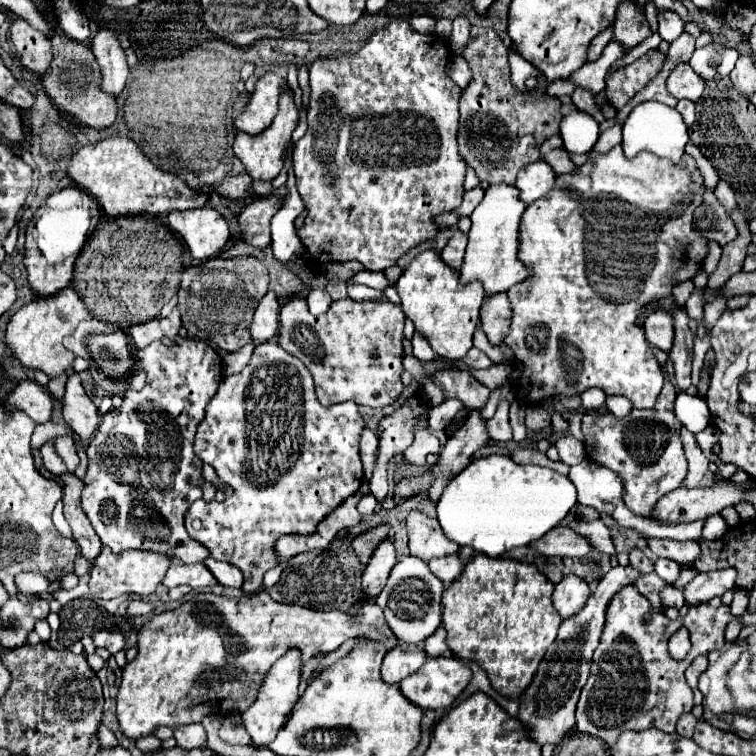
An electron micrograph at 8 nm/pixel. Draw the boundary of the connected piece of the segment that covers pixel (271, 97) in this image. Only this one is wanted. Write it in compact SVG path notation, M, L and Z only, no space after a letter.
M266 73L258 79L254 93L248 97L246 109L236 119L236 129L250 135L258 135L268 129L278 115L280 93L286 89L288 85L284 85L284 79L276 73Z

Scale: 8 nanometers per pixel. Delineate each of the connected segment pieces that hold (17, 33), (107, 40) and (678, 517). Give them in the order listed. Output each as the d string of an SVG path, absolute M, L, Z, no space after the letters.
M12 17L10 41L18 53L18 59L28 71L38 73L40 77L44 77L50 71L50 41L46 37L40 37L40 33L36 33L36 29L32 29L22 17Z
M100 29L92 37L92 53L100 59L100 89L112 97L118 97L128 77L128 65L124 49L118 43L118 33L112 29Z
M720 481L706 489L680 487L656 501L650 519L660 523L688 523L706 519L710 513L720 513L724 507L742 501L742 497L744 489L730 481Z

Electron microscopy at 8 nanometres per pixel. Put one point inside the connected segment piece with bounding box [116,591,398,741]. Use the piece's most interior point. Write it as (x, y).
(211, 651)

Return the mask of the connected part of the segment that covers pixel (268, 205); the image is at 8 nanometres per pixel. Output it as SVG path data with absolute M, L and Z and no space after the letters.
M282 185L276 193L266 199L258 199L248 203L238 217L240 229L244 233L244 241L252 247L266 247L270 245L270 219L282 207L282 201L288 195L288 187Z

